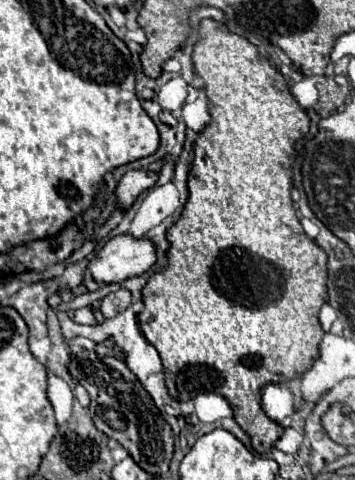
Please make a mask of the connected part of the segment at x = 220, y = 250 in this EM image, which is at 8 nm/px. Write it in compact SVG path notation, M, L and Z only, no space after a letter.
M204 19L200 23L200 39L194 47L192 63L194 63L196 75L202 77L202 81L204 81L204 93L208 97L208 111L210 111L212 119L194 141L194 161L192 161L190 173L188 173L188 201L186 201L178 221L166 231L166 237L170 241L168 267L150 275L148 283L142 289L144 309L150 313L150 317L138 317L138 321L140 321L140 329L142 329L142 335L146 337L146 341L152 343L156 347L156 351L160 353L170 397L176 401L190 401L206 391L222 395L230 403L236 423L250 435L252 449L260 455L266 455L274 447L274 441L280 437L282 427L264 415L264 411L260 407L258 391L260 391L260 387L264 387L268 383L280 383L280 381L290 381L290 379L300 377L300 373L304 373L304 369L308 369L308 365L312 365L312 361L316 361L318 343L320 343L320 337L324 337L324 331L318 321L318 311L326 303L326 297L328 297L326 295L326 253L312 239L306 237L306 233L296 217L296 211L292 207L292 199L290 199L294 141L308 133L310 119L308 119L306 111L290 95L286 77L282 77L280 71L274 65L270 65L268 59L260 57L258 47L252 45L250 41L246 41L244 37L230 33L228 27L224 27L222 23L218 23L214 19Z

